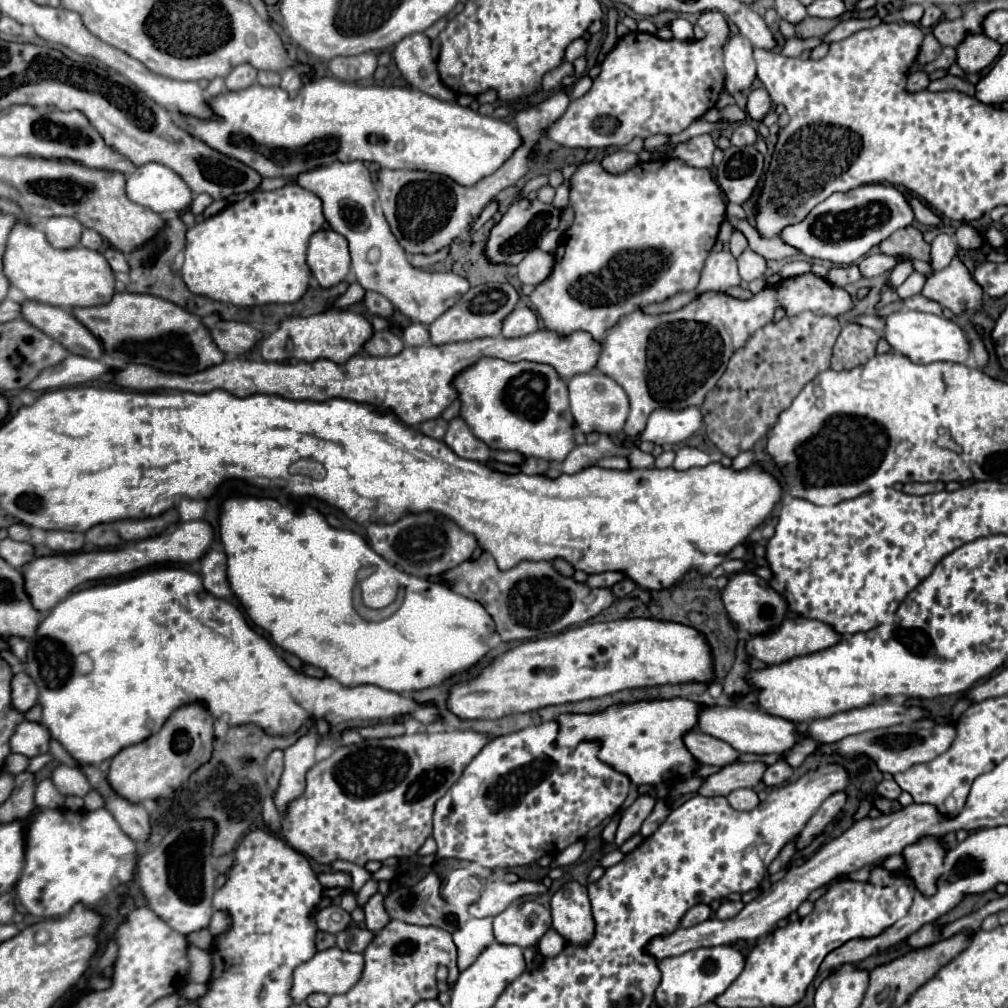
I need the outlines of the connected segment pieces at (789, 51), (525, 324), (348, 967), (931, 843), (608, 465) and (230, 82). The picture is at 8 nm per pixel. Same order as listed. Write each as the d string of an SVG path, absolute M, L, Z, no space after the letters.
M798 37L786 39L782 45L782 55L798 57L804 49L814 49L818 43L820 43L820 39L798 39Z
M516 307L504 321L502 321L502 335L504 337L524 337L538 329L538 319L528 307Z
M332 947L332 949L326 949L326 951L318 951L312 959L308 959L306 963L302 963L302 965L298 965L294 969L292 989L290 989L292 1003L304 1003L306 997L312 995L312 993L326 993L326 995L346 993L360 979L362 963L364 963L364 959L362 959L360 953L342 951L338 947Z
M920 839L904 849L906 873L926 897L934 895L934 879L938 877L938 871L942 871L944 853L946 851L938 839Z
M604 457L600 461L596 461L596 467L604 467L604 469L618 469L618 471L628 471L630 463L626 457Z
M242 63L238 67L234 67L228 75L226 75L226 89L230 91L240 91L240 89L246 89L250 87L252 83L256 83L256 75L258 71L250 65L250 63Z

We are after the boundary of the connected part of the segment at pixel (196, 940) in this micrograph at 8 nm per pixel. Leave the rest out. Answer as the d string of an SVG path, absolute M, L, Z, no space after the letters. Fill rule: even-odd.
M200 929L200 931L194 931L194 933L190 933L188 937L188 943L192 943L192 945L196 945L196 947L200 947L200 949L210 949L210 943L212 943L212 933L208 931L208 929Z

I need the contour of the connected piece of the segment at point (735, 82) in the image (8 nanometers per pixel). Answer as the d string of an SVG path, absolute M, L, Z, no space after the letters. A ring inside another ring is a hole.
M734 35L728 39L724 47L724 67L726 67L726 89L730 93L750 89L756 79L756 63L754 63L754 47L742 37Z

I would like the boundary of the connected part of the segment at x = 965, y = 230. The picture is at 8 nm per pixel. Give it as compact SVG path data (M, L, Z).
M962 225L956 229L956 239L960 243L960 247L964 250L974 250L982 245L982 237L970 227L970 225Z

